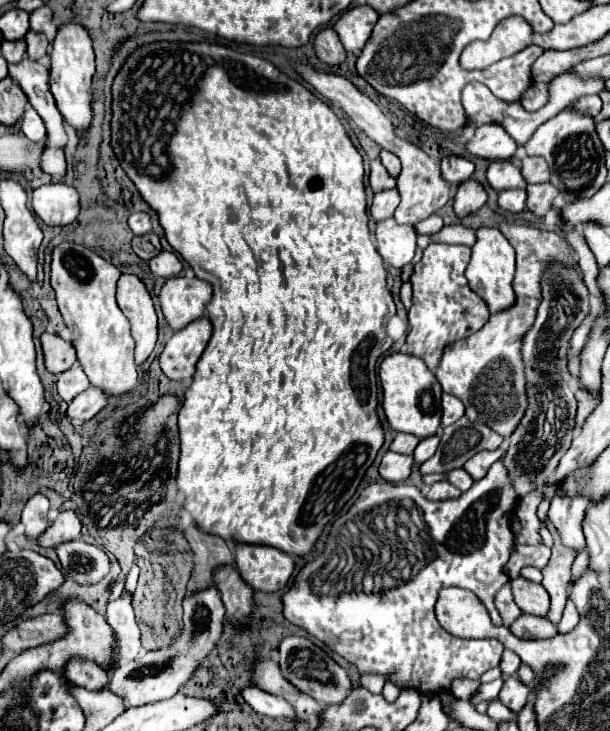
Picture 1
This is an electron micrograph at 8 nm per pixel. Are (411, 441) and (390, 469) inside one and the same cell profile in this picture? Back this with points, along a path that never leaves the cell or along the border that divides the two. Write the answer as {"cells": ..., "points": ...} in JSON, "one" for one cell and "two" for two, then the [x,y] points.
{"cells":"two","points":[[390,450],[394,451],[395,453],[402,453],[405,455],[413,454]]}

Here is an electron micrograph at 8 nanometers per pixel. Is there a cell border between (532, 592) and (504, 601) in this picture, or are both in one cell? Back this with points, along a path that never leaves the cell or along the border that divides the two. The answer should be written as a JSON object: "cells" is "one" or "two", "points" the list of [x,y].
{"cells":"two","points":[[512,580],[512,592],[514,595],[514,600],[515,603],[519,606],[519,609],[521,609],[522,613]]}

